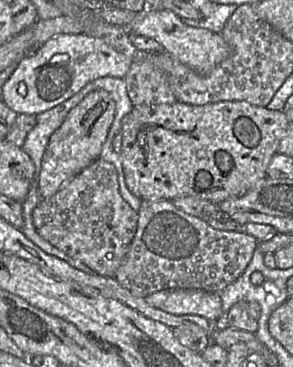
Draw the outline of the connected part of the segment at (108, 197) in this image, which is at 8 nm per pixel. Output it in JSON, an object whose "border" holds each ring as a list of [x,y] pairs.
{"border":[[[99,157],[78,175],[64,184],[54,195],[41,200],[32,212],[37,233],[69,257],[79,260],[94,273],[114,278],[136,234],[139,212],[121,196],[116,167]]]}

